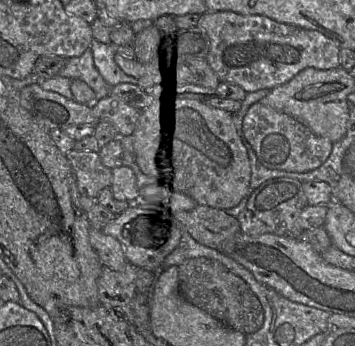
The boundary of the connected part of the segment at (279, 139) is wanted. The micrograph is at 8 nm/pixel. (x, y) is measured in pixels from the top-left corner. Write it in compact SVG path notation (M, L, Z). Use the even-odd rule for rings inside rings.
M261 102L251 105L243 119L243 134L259 162L271 170L304 173L320 167L330 156L333 143L314 134L293 117Z

